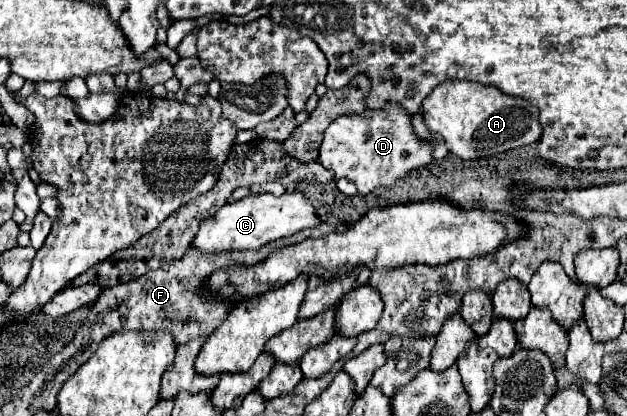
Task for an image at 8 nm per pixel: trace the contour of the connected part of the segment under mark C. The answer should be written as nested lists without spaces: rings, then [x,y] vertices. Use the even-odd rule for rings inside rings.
[[[285,192],[283,196],[273,194],[257,194],[245,196],[239,202],[229,202],[217,210],[213,218],[201,222],[199,232],[193,240],[193,246],[205,252],[221,252],[221,250],[257,250],[267,242],[273,242],[283,236],[293,236],[303,228],[313,228],[321,224],[315,206],[303,196],[303,192]]]

